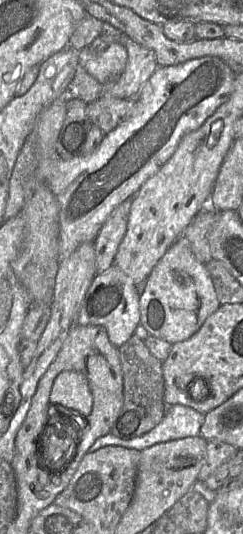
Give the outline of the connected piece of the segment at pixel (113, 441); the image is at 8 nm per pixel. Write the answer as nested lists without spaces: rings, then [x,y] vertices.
[[[184,405],[168,406],[161,422],[143,436],[124,440],[108,433],[98,438],[88,452],[92,453],[105,446],[121,446],[142,451],[155,444],[200,436],[205,415]]]

